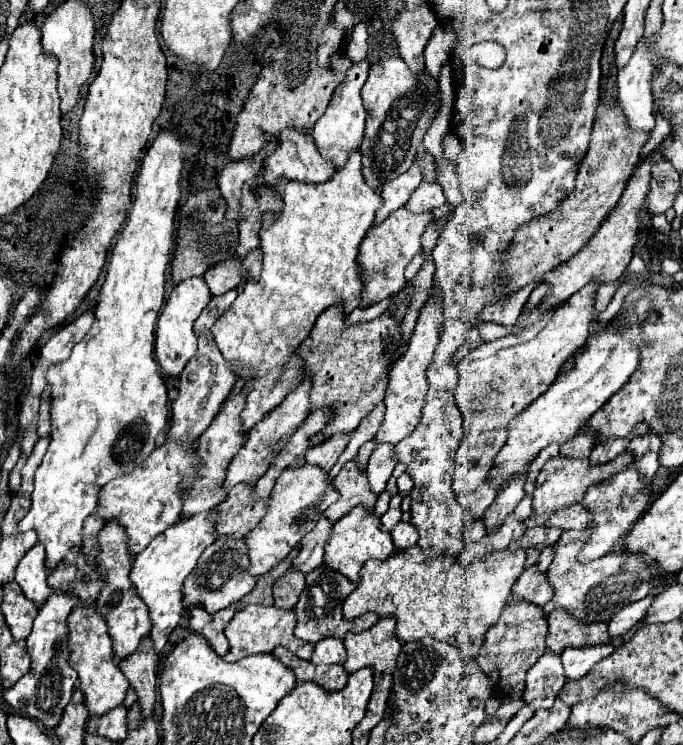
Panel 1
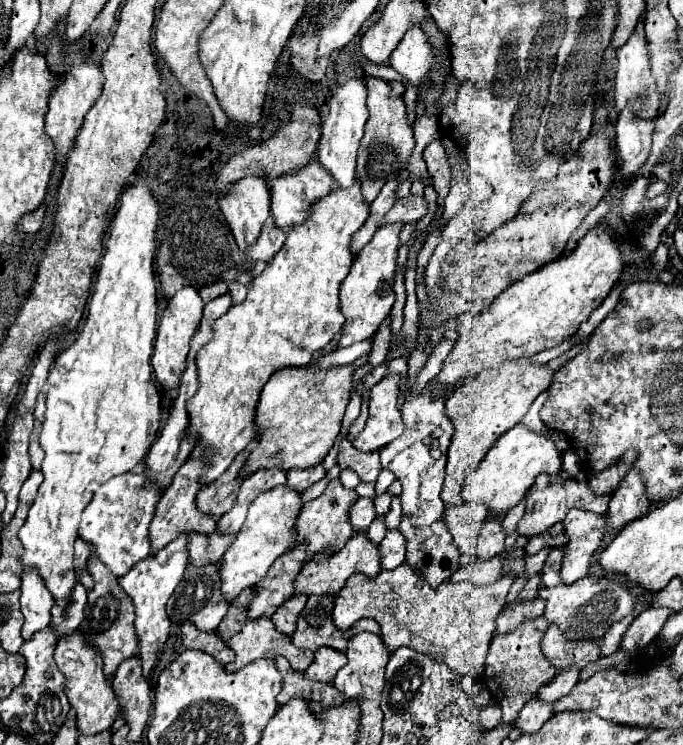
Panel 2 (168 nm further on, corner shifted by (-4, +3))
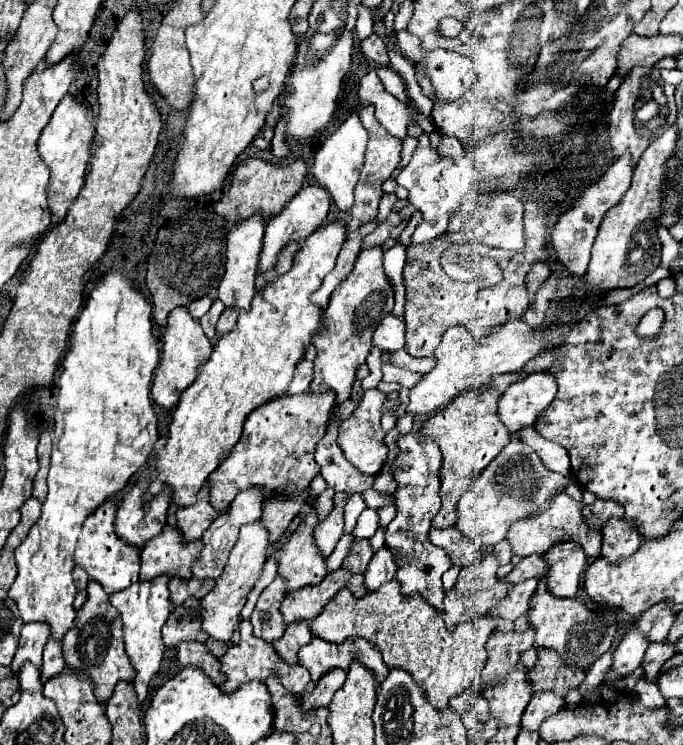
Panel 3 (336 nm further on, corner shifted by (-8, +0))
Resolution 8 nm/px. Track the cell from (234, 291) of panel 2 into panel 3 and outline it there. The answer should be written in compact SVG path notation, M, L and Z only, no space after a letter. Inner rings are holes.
M225 309L225 311L221 313L221 317L219 317L219 321L217 321L217 333L215 333L215 337L211 339L211 343L215 345L217 339L221 339L221 333L223 333L223 335L229 333L229 331L233 329L235 321L237 321L237 311L235 311L235 309Z

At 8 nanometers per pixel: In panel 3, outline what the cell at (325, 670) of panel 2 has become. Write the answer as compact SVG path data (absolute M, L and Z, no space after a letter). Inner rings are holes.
M335 669L333 673L325 673L325 677L321 677L321 681L315 685L315 689L311 693L305 693L303 707L305 709L327 707L335 695L335 691L345 683L345 677L347 677L347 673L341 673L339 669Z

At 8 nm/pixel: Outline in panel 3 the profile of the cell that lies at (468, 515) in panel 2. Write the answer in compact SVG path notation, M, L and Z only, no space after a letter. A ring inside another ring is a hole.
M449 527L449 529L443 529L443 531L431 529L429 531L429 541L435 547L441 547L447 553L447 557L453 563L453 567L475 565L481 559L481 555L483 555L481 549L477 549L469 541L469 537L463 537L461 533L457 533L455 527Z

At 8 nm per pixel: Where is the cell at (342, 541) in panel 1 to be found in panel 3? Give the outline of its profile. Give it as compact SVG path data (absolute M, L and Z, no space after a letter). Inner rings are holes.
M339 569L335 573L329 573L319 585L313 585L309 589L297 589L297 593L287 593L279 607L285 625L317 617L317 613L321 613L329 599L343 587L349 589L355 597L363 597L365 587L361 585L361 577L363 575L351 575L349 571Z

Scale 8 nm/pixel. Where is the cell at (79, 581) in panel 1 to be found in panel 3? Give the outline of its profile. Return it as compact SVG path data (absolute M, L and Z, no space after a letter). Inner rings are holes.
M49 639L49 643L45 645L45 651L43 651L41 683L49 681L51 677L57 677L61 673L61 669L65 669L65 661L61 657L61 641L57 641L57 645L53 645L53 639Z

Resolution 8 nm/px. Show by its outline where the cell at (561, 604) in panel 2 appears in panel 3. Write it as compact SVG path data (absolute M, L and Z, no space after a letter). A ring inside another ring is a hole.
M545 577L539 581L539 587L535 589L535 593L529 601L527 621L529 621L529 627L535 629L535 647L537 649L553 649L563 659L563 663L579 667L579 669L589 669L603 653L607 653L611 643L613 643L615 633L619 631L617 629L617 611L597 613L597 611L591 611L587 605L583 605L575 599L561 601L559 597L549 597L549 593L545 593Z

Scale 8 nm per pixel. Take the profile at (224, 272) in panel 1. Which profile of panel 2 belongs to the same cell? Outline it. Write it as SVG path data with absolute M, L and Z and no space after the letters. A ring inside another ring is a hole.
M213 282L213 284L203 286L203 288L199 290L203 302L209 302L209 300L213 300L213 298L217 298L217 296L223 296L225 292L227 292L227 284L225 284L225 282Z

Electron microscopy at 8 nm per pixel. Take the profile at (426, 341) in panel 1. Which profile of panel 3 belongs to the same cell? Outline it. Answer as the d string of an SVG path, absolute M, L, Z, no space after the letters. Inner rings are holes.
M379 389L365 391L357 409L339 427L337 443L339 443L345 459L365 475L377 475L387 459L387 445L383 441L385 435L381 431L381 407L383 407L383 403L385 403L385 393L381 393Z

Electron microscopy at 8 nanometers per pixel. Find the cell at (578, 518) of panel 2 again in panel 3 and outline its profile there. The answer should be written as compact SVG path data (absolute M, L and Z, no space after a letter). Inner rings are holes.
M561 543L549 549L549 553L543 555L543 561L549 565L547 571L547 589L551 595L563 599L563 597L575 597L583 571L587 567L587 557L581 553L579 545Z

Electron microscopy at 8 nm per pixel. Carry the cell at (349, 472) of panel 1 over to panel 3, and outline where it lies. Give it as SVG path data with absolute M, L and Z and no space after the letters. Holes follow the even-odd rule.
M311 513L275 555L279 565L277 573L287 581L287 593L307 585L317 585L325 579L325 557L319 553L311 537L317 523L319 519Z

